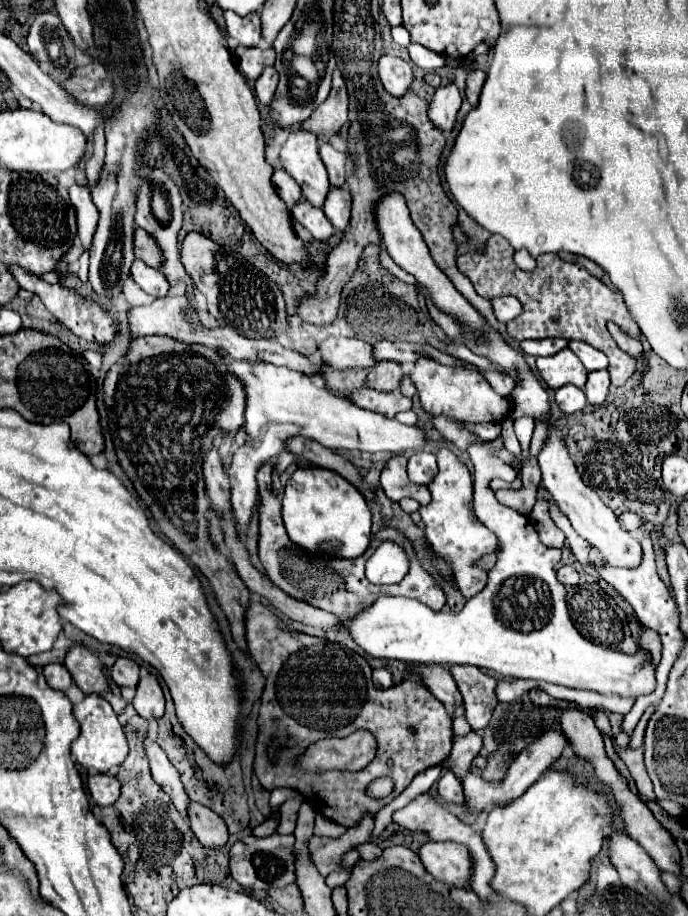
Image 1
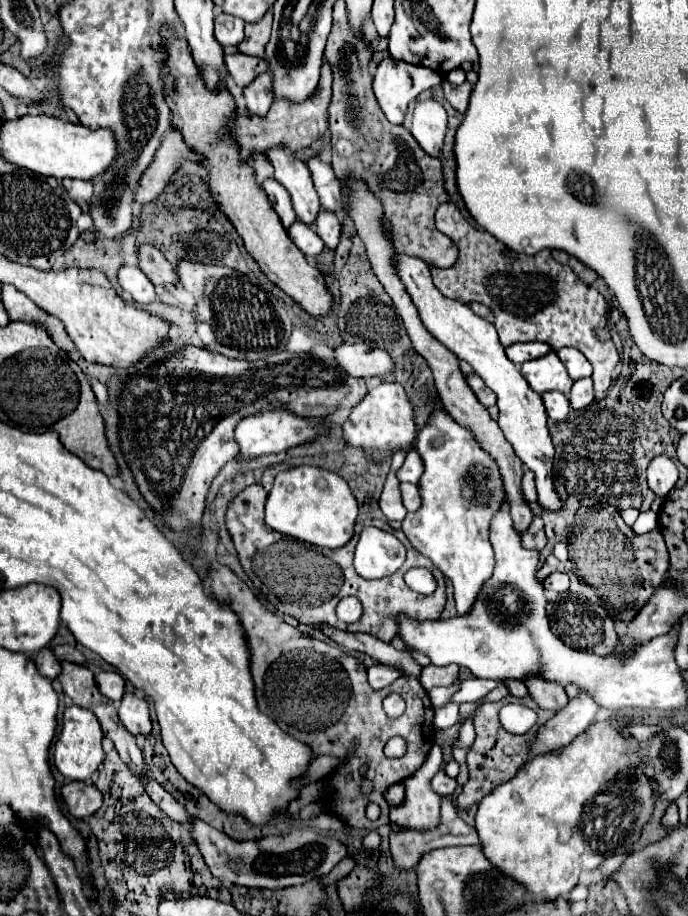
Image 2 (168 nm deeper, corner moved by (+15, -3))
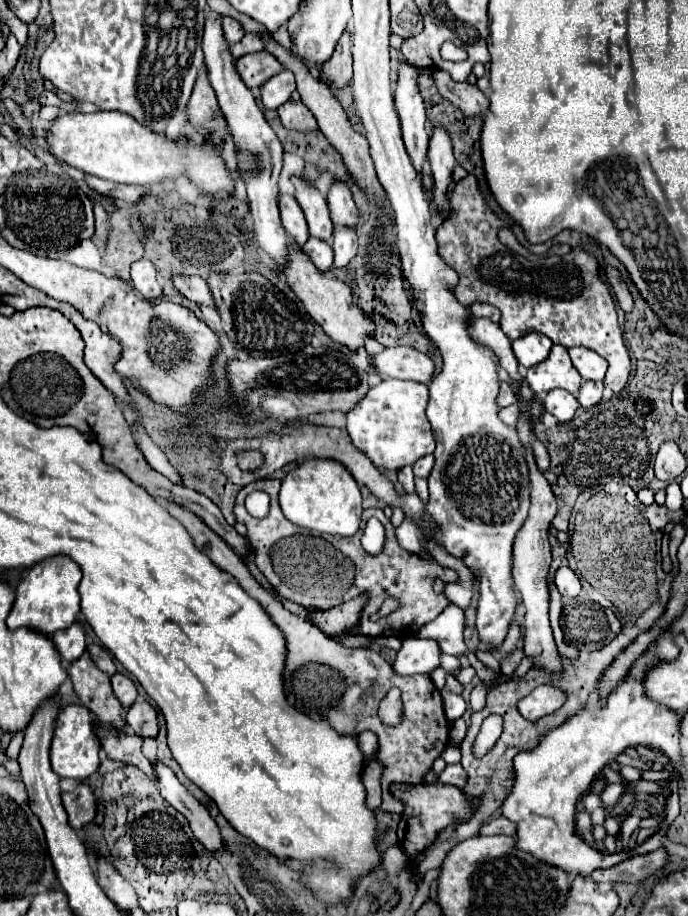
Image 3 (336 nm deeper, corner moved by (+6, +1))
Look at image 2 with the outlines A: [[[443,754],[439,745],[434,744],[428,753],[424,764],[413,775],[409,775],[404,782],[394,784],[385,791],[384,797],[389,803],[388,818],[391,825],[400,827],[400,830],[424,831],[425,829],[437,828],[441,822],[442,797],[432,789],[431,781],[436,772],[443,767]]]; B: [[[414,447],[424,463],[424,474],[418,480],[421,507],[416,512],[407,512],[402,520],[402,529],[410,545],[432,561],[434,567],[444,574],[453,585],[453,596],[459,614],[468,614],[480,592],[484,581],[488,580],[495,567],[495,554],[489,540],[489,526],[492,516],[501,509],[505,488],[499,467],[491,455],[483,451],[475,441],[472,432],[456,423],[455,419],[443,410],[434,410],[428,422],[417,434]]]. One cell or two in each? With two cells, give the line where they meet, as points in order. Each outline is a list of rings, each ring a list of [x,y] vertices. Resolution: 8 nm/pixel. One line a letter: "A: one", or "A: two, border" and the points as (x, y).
A: two, border (403, 782), (403, 797), (398, 804), (389, 806)
B: one

